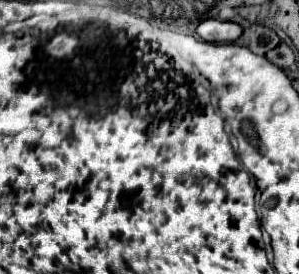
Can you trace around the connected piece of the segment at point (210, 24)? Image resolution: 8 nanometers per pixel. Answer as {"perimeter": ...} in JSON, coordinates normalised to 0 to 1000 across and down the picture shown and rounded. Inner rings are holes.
{"perimeter":[[[692,69],[659,99],[659,120],[686,150],[719,157],[779,157],[813,128],[813,99],[773,77],[732,77],[732,69]]]}

